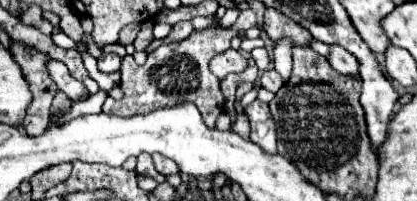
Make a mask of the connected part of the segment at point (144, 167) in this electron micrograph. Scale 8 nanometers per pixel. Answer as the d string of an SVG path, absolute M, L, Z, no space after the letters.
M148 153L138 155L138 167L136 167L136 171L142 173L142 175L148 175L148 177L152 177L152 179L156 179L158 183L164 183L164 181L166 181L166 177L154 169L152 157L150 157Z

